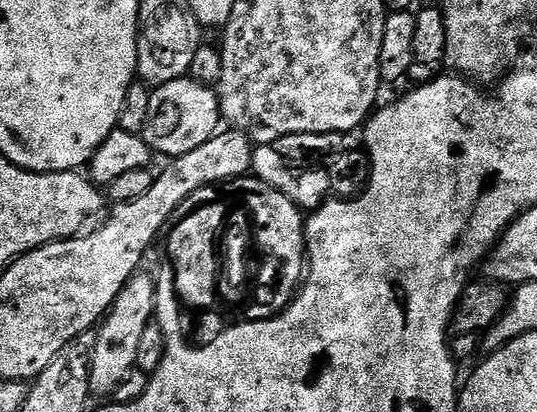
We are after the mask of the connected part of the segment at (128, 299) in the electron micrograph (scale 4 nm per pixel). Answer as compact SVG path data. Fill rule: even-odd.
M138 272L119 292L113 307L105 315L96 331L95 350L91 360L91 376L89 377L90 395L116 395L119 384L126 376L132 374L139 356L139 340L143 330L152 323L157 309L157 283L152 273Z

